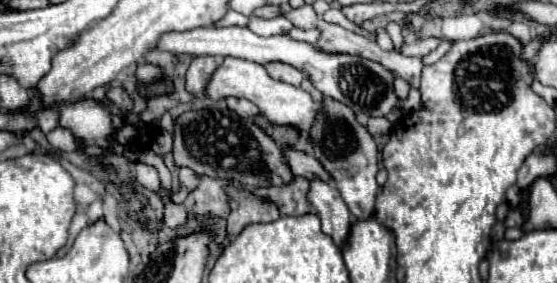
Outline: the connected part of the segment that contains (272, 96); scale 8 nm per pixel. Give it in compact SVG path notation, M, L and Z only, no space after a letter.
M225 58L223 64L215 70L215 74L211 78L211 86L207 86L207 96L215 98L215 100L221 100L227 96L251 100L261 110L261 114L267 116L273 124L293 126L307 140L311 140L311 128L313 128L317 116L323 114L323 108L303 88L273 80L267 74L263 64L249 62L249 60L237 60L237 58Z

